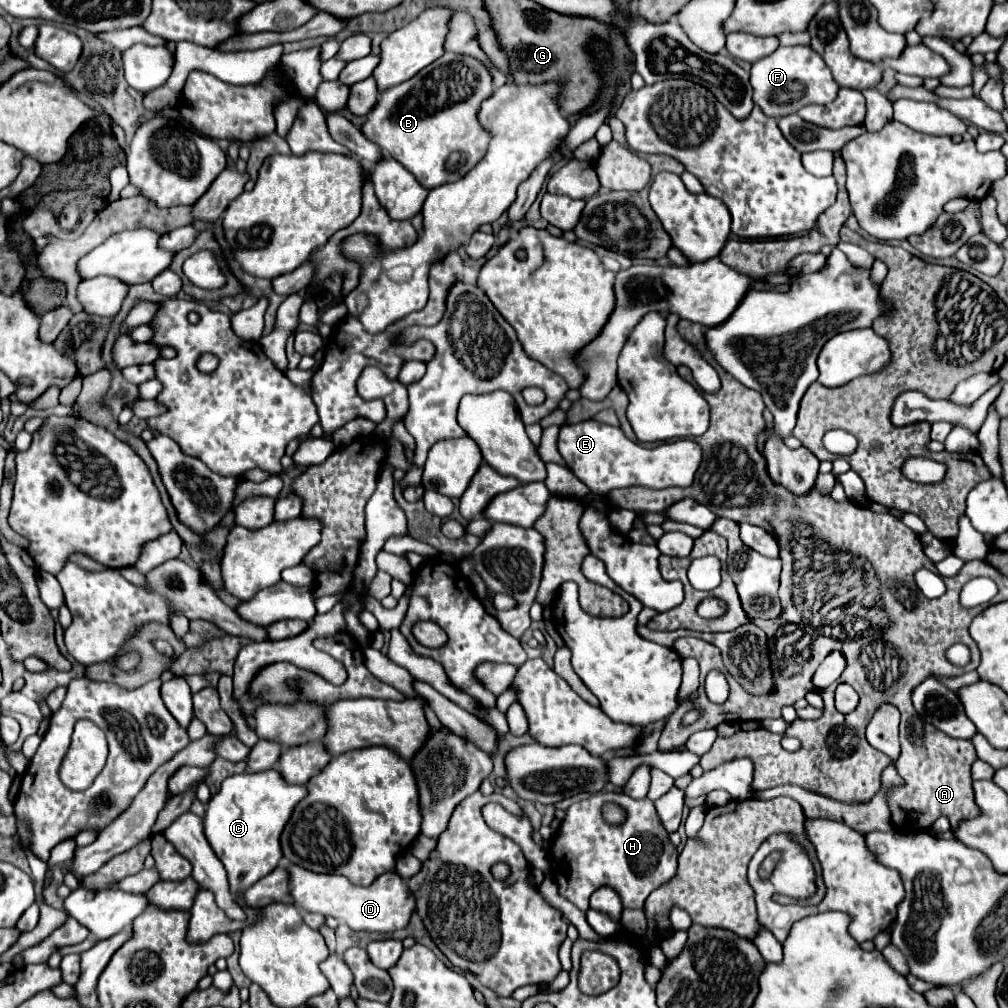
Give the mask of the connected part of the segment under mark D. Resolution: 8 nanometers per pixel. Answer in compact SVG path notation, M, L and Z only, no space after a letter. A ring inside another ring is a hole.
M289 864L289 890L293 902L303 912L317 912L323 916L333 916L347 924L351 930L363 932L395 932L409 924L411 912L415 910L415 898L407 888L405 880L395 872L381 874L371 886L355 886L345 876L339 874L317 874L301 866Z

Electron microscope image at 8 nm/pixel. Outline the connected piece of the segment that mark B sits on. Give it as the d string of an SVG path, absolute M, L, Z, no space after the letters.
M445 52L411 80L385 90L366 116L363 134L431 190L463 178L485 156L489 134L479 126L477 110L491 94L491 76L479 60Z

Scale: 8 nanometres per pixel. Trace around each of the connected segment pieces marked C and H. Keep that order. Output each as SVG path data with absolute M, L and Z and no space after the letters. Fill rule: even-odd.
M271 768L257 774L235 774L223 780L221 790L209 800L205 810L205 836L227 870L231 892L245 892L257 880L267 876L281 860L279 836L299 800L307 794L305 786L287 784Z
M597 792L567 808L559 834L551 840L547 858L561 896L587 912L589 896L601 886L611 886L619 894L623 908L643 908L647 896L677 874L679 850L671 844L669 832L661 828L661 820L657 820L655 806L649 798L633 800L627 794ZM603 802L617 802L627 810L623 826L603 822L599 810Z

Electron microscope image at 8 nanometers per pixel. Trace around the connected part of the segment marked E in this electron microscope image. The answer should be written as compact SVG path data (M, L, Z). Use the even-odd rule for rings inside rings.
M585 420L559 430L559 454L569 470L595 494L607 496L615 488L647 486L647 488L671 488L689 486L701 464L701 446L693 440L677 440L655 448L645 448L631 442L621 428L609 426L599 420Z

